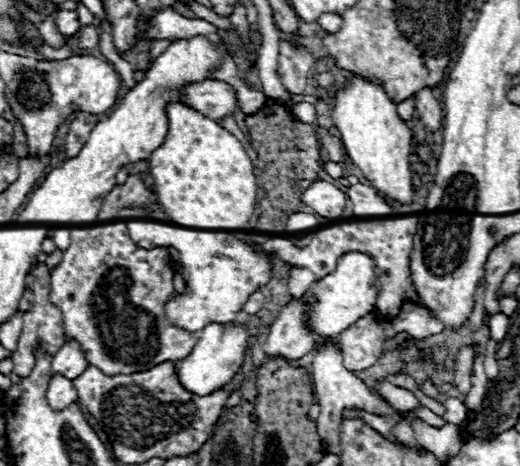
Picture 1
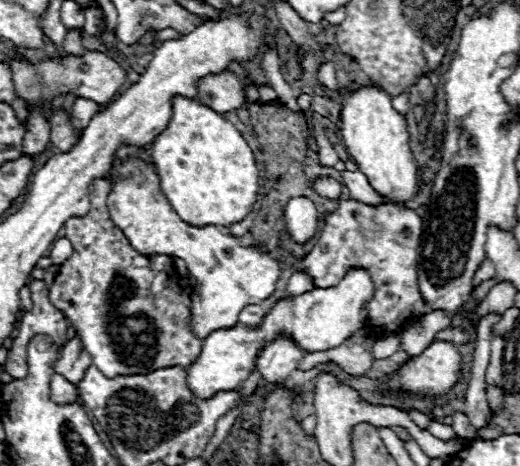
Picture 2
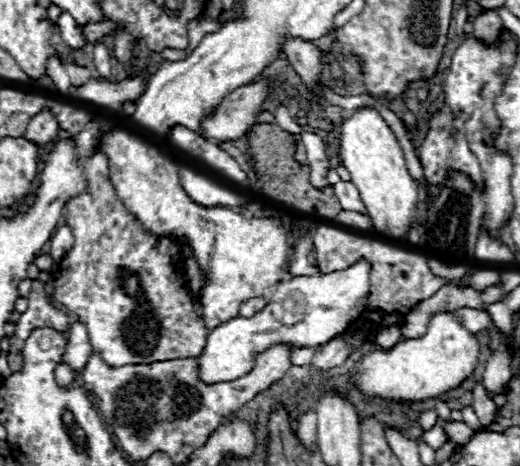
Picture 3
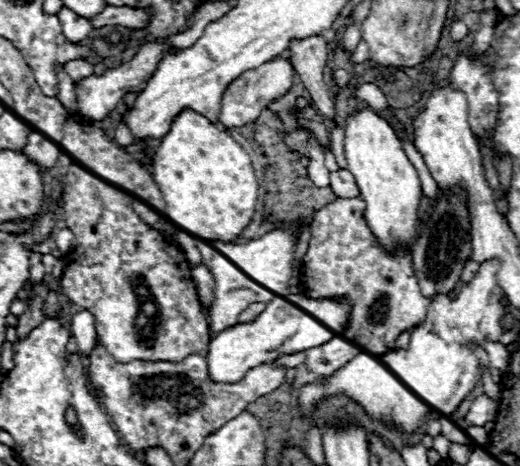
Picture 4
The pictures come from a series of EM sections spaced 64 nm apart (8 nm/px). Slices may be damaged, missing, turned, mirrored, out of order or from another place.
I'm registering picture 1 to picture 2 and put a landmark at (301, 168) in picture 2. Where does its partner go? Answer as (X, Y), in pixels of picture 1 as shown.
(302, 181)

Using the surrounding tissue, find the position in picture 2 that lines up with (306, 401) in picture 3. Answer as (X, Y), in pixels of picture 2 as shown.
(304, 407)

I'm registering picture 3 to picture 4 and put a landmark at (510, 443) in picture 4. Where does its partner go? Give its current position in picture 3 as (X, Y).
(519, 426)

